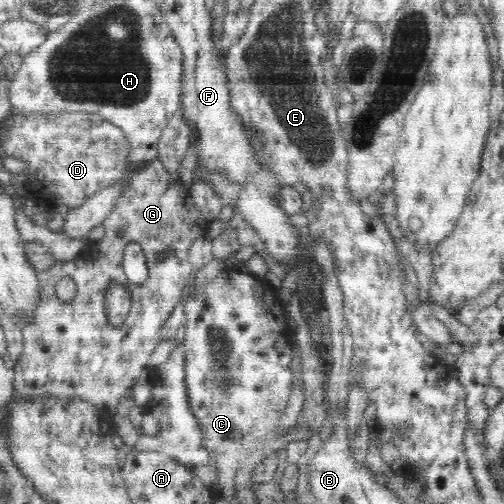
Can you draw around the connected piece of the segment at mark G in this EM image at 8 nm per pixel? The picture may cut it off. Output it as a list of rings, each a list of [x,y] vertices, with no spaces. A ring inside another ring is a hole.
[[[158,158],[131,170],[117,205],[102,225],[105,235],[96,242],[96,254],[88,252],[88,258],[84,262],[78,262],[78,258],[74,257],[71,261],[56,261],[47,271],[37,271],[42,301],[36,308],[34,322],[22,329],[23,351],[13,369],[16,394],[80,398],[101,410],[118,411],[117,405],[122,397],[130,395],[134,382],[143,375],[149,375],[149,358],[161,342],[160,327],[171,316],[173,309],[184,302],[193,282],[196,270],[189,263],[192,240],[216,231],[212,224],[202,219],[200,211],[194,207],[186,173],[181,172],[176,178],[172,177]],[[130,243],[138,243],[147,258],[149,279],[140,286],[129,284],[122,269],[123,252]],[[64,276],[70,276],[78,284],[78,294],[70,304],[60,306],[60,300],[54,296],[54,286]],[[112,283],[122,285],[131,294],[129,316],[120,327],[112,325],[106,317],[107,290]]]

